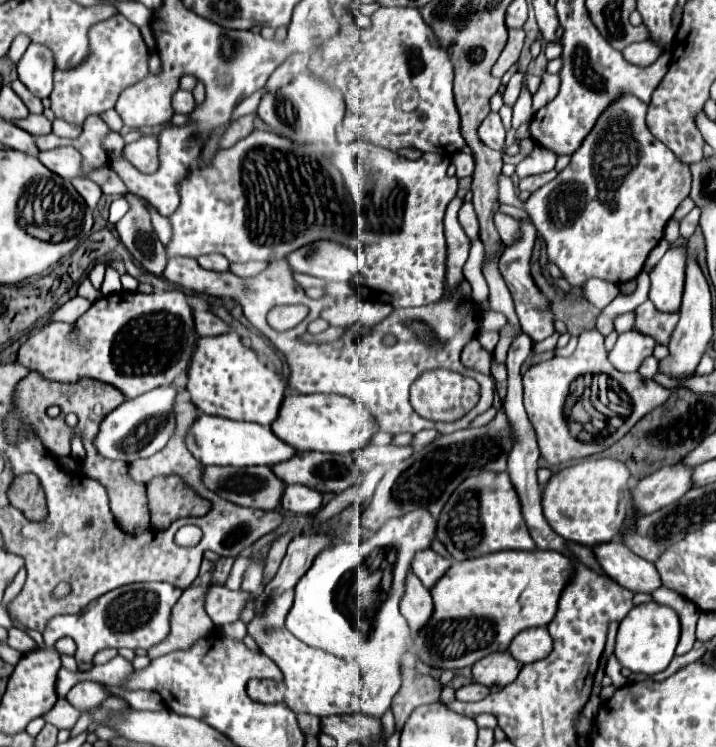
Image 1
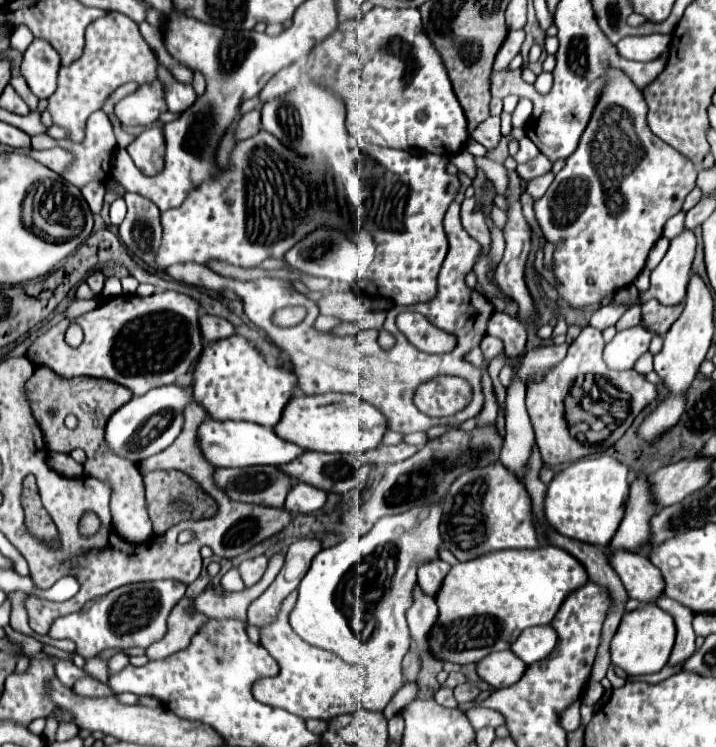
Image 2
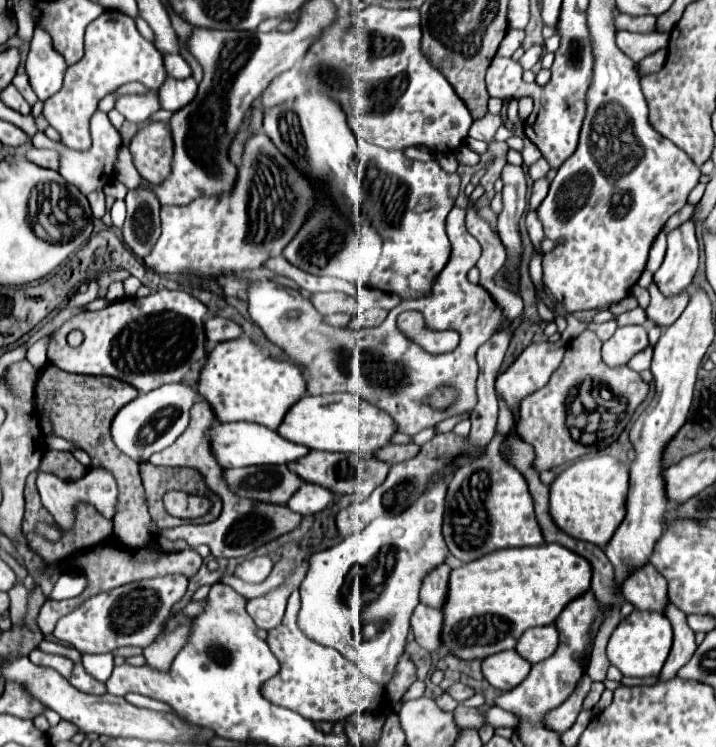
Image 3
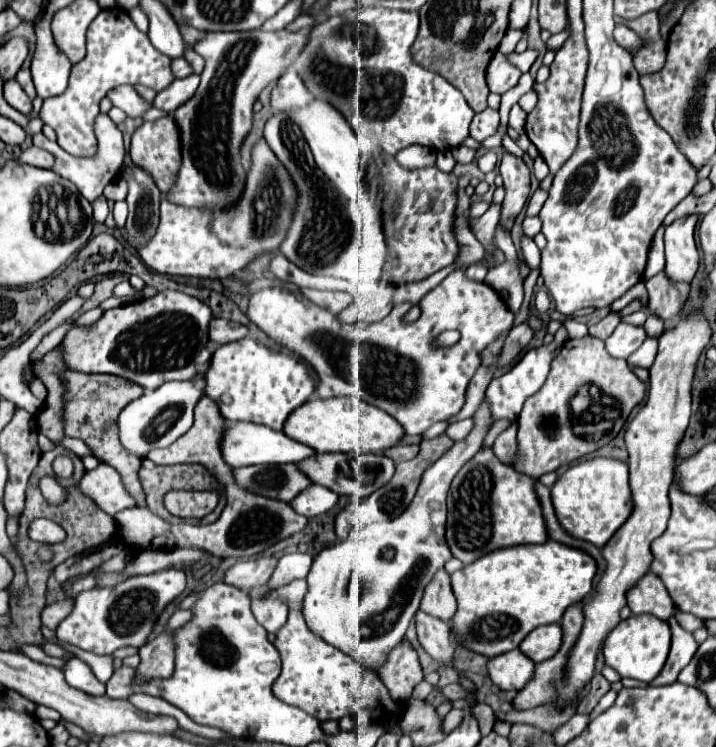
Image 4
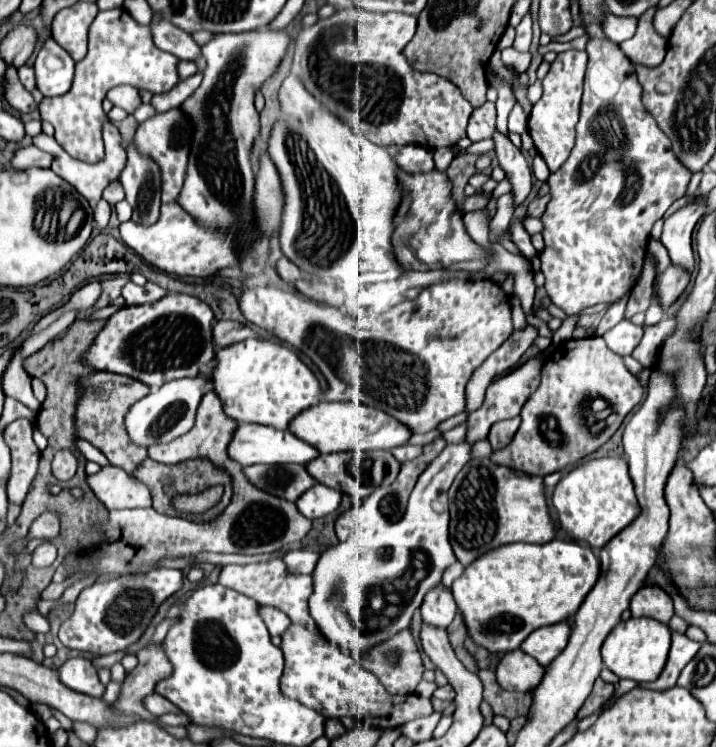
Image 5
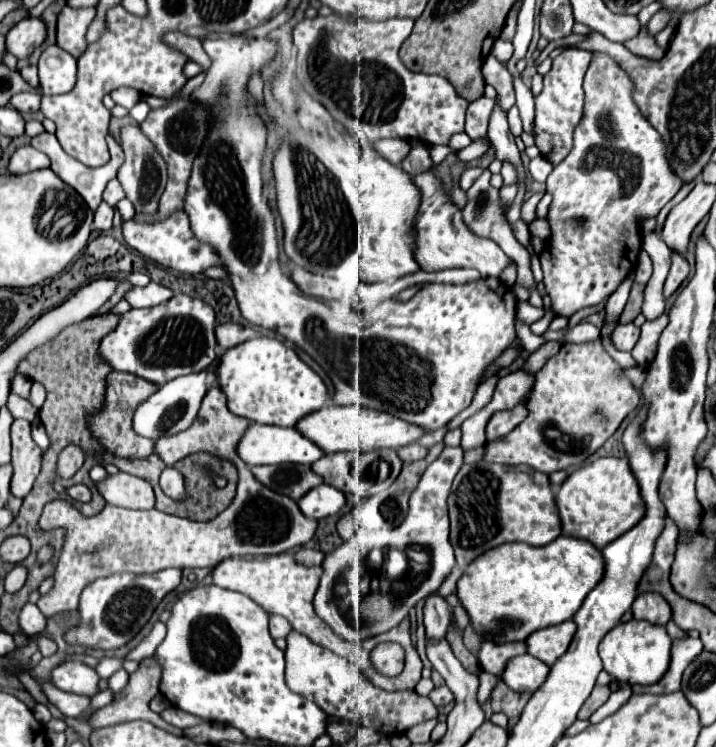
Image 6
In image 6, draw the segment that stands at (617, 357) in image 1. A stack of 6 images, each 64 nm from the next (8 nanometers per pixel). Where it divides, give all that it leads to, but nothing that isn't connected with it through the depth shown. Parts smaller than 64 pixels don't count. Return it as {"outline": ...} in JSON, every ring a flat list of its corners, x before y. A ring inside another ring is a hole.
{"outline":[[624,324,624,326,616,326,610,334,610,340,614,344,614,348,618,350,624,350,624,352,630,352,636,342,640,338,640,328,634,326,634,324]]}

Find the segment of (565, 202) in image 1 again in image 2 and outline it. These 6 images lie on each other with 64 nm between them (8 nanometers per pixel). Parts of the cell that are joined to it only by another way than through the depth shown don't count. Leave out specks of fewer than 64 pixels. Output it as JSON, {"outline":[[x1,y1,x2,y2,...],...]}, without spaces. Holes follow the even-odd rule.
{"outline":[[620,70,606,72,604,94,594,108,592,120,580,138,576,152,556,174,546,194,534,200,536,222,548,242,554,244,554,276,560,280,558,294,574,308,596,306,602,296,616,294,636,280,646,264,650,248,662,238,668,218,680,212,684,198,694,190,696,166,680,152,664,144,646,124,646,100]]}

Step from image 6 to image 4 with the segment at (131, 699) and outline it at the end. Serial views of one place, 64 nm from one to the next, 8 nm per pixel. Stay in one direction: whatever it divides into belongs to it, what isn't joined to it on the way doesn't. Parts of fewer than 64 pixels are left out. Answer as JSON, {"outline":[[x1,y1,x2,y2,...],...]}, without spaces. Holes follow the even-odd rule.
{"outline":[[166,630,140,648,140,678,168,678,174,672,174,632]]}

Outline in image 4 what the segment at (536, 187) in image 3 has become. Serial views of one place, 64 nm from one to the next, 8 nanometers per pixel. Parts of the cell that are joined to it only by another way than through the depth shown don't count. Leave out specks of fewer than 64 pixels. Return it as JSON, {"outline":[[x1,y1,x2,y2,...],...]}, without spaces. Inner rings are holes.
{"outline":[[538,188,538,190,532,194,530,202,528,202,528,210,526,210,526,214,528,214,528,216,536,216,536,214,540,212,540,208,542,208,542,204,544,204,546,198,548,198,548,192,542,190,542,188]]}

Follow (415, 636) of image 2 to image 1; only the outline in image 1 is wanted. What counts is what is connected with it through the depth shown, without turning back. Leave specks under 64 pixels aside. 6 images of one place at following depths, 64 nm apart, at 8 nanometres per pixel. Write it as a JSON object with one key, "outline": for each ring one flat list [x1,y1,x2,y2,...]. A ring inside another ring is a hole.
{"outline":[[412,570,406,576,406,590,400,600,400,612,408,620,414,636,428,622,428,616,432,614,430,590,424,588,424,584,418,580,418,576]]}

